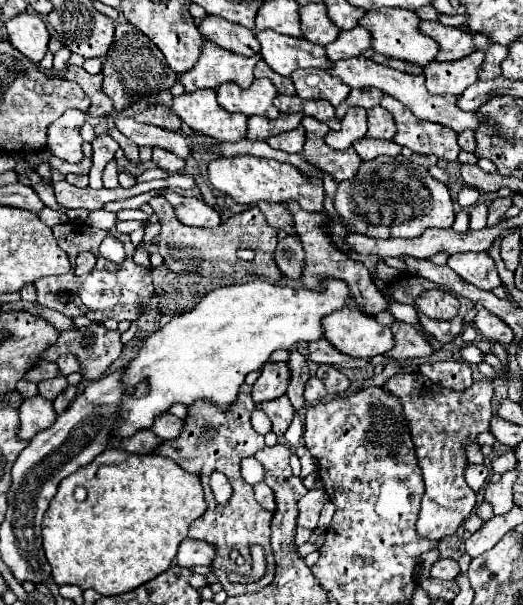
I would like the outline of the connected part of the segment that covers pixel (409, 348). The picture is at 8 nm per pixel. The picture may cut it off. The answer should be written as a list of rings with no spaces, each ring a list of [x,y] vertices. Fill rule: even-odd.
[[[394,319],[392,323],[392,333],[396,339],[394,349],[388,353],[390,357],[394,357],[396,361],[408,361],[414,357],[430,357],[434,353],[434,347],[430,345],[428,337],[424,331],[414,329],[412,325]]]

